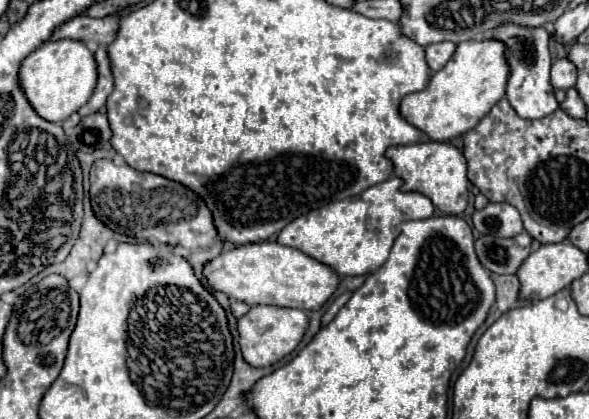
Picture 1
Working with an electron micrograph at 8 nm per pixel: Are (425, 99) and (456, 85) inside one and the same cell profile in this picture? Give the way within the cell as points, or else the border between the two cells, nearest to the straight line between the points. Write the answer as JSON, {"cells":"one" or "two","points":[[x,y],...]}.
{"cells":"one","points":[[440,88]]}

